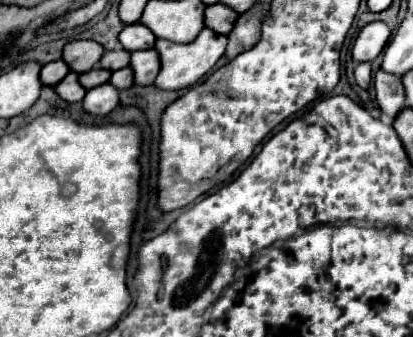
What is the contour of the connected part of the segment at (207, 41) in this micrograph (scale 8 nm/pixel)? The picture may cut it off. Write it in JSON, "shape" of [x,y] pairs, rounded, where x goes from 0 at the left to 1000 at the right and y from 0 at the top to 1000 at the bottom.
{"shape":[[[492,83],[487,101],[467,125],[458,125],[458,131],[419,131],[409,119],[380,119],[375,148],[380,148],[385,178],[390,178],[390,208],[385,208],[385,220],[380,220],[370,249],[385,267],[438,267],[438,261],[467,255],[540,166],[545,131],[550,131],[550,113],[535,107],[535,101],[521,101],[506,83]]]}

